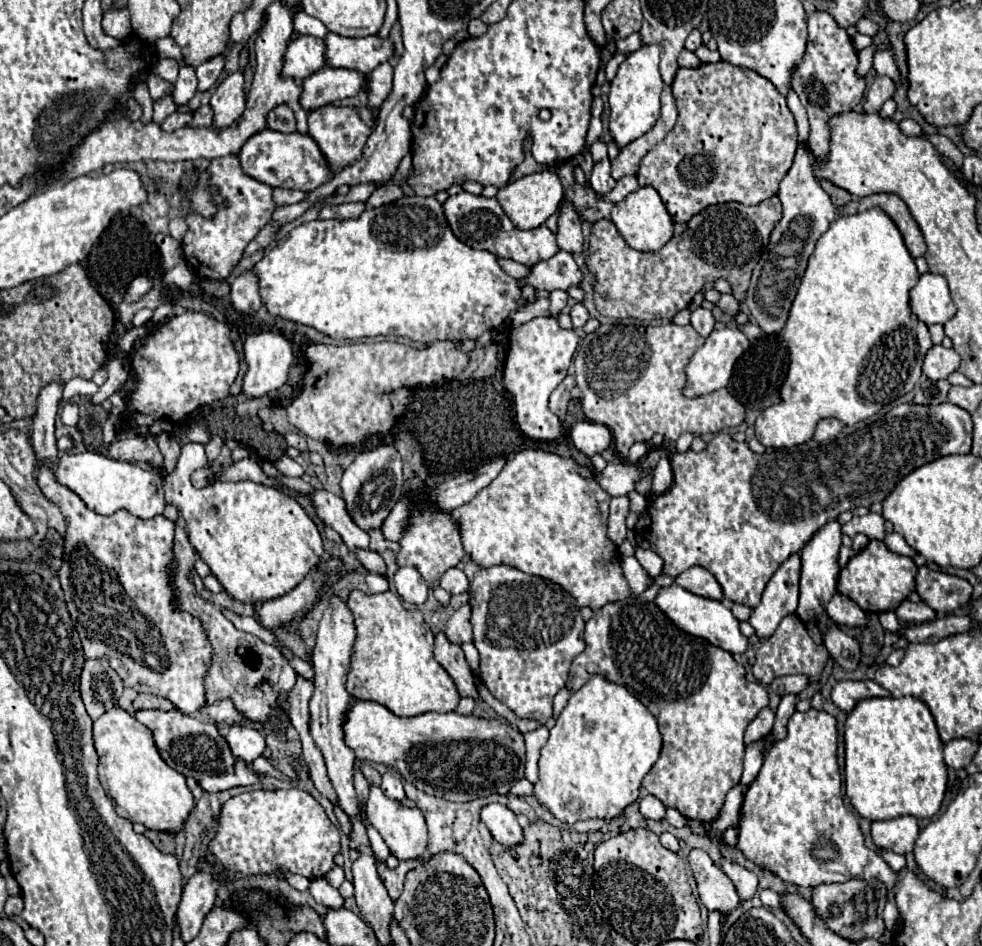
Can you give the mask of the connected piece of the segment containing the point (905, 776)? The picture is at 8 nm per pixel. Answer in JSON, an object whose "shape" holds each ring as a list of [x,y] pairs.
{"shape":[[[916,696],[902,698],[864,698],[846,718],[844,724],[844,782],[846,796],[854,810],[868,820],[892,820],[904,814],[930,818],[940,810],[946,792],[946,764],[942,758],[942,740],[932,712]]]}

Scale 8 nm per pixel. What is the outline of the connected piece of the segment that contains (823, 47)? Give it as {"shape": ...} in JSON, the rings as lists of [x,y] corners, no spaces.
{"shape":[[[814,12],[808,16],[806,52],[800,64],[792,70],[790,86],[800,96],[800,102],[808,112],[808,146],[818,158],[826,158],[830,142],[830,130],[826,126],[828,118],[838,112],[854,110],[864,100],[866,92],[866,78],[858,74],[858,52],[852,38],[844,28],[840,28],[840,24],[836,24],[836,20],[832,20],[832,16],[828,16],[828,12]]]}

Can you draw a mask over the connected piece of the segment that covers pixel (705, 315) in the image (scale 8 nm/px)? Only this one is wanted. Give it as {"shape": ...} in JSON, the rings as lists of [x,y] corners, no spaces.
{"shape":[[[698,308],[690,314],[690,324],[702,338],[708,338],[710,332],[714,330],[714,316],[706,308]]]}

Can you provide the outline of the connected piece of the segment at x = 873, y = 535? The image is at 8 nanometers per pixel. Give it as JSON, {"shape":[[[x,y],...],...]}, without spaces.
{"shape":[[[866,514],[866,516],[854,516],[850,522],[842,524],[842,532],[854,538],[856,534],[866,534],[870,540],[882,540],[884,538],[884,518],[880,514]]]}

